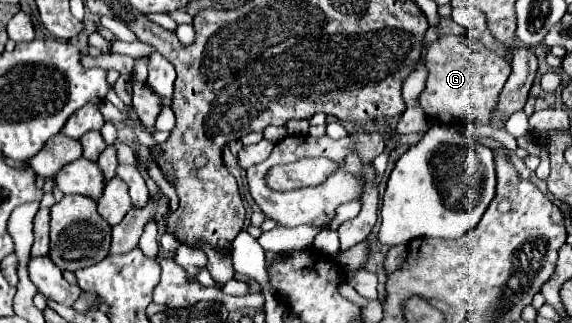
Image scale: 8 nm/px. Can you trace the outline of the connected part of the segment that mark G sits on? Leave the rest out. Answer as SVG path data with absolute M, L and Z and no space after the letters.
M453 34L439 36L433 44L429 44L423 60L429 76L417 104L429 118L439 120L441 124L453 124L455 120L485 124L489 120L497 96L511 74L511 64L507 60L499 60L499 56L487 50L481 40L469 40L467 36Z

